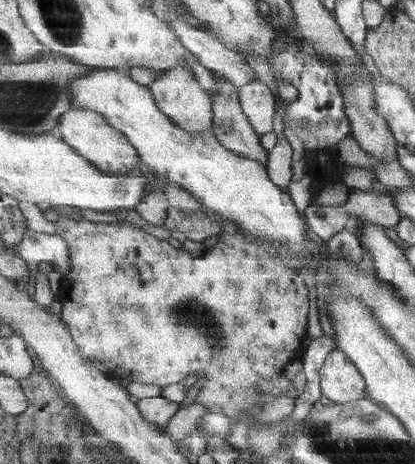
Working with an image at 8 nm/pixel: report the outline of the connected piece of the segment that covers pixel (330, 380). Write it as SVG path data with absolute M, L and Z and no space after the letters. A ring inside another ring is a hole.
M337 347L320 369L320 389L325 401L348 403L366 397L367 383L358 366Z

